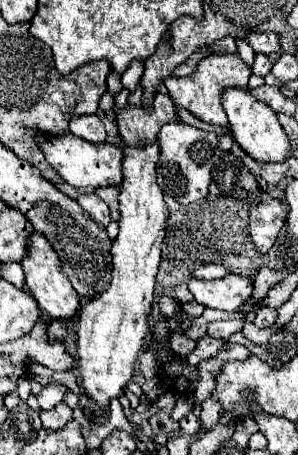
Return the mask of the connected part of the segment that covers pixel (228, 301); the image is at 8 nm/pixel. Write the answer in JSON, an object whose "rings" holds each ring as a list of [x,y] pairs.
{"rings":[[[227,275],[221,279],[201,281],[201,279],[189,279],[189,291],[193,293],[195,301],[203,307],[221,309],[221,311],[237,311],[239,305],[243,305],[253,291],[253,285],[249,279],[243,279],[239,275]]]}

